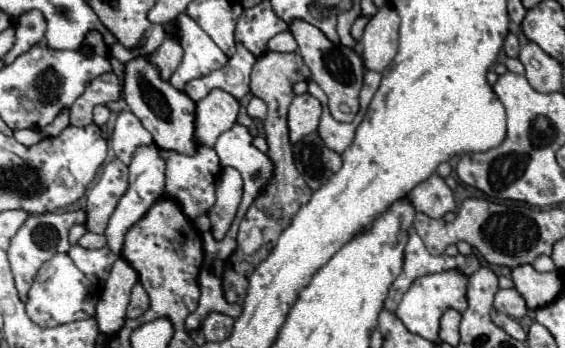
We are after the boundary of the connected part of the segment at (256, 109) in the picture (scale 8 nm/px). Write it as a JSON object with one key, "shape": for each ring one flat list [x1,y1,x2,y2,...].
{"shape":[[252,97,252,101,248,103,248,115,252,119,264,119,266,117,266,103,258,97]]}

